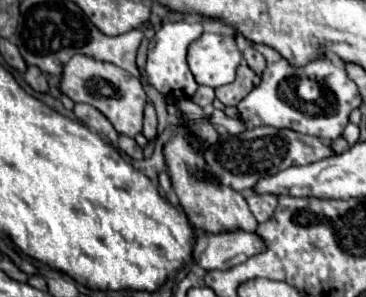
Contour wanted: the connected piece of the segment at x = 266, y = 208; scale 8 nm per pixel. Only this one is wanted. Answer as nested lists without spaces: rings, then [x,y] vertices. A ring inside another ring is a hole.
[[[244,190],[242,196],[246,198],[246,202],[248,202],[248,206],[250,206],[250,210],[258,222],[266,222],[274,214],[276,204],[278,204],[276,196],[270,196],[270,194],[262,196],[262,194],[256,194],[252,190]]]

